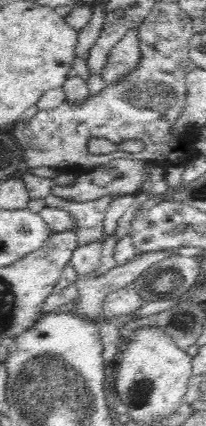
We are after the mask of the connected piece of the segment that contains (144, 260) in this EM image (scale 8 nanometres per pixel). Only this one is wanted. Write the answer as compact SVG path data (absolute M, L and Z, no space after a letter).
M158 250L136 253L132 260L124 265L114 266L106 273L93 277L90 280L79 279L73 275L74 283L77 283L78 297L74 314L82 314L95 321L98 315L103 313L105 297L114 291L131 287L143 275L143 273L156 265L162 259L168 259L174 255L172 250Z

